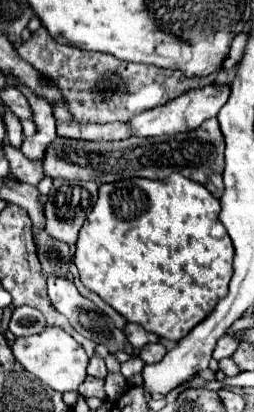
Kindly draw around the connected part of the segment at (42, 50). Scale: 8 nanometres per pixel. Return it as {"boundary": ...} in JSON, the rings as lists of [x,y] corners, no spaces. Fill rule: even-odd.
{"boundary":[[[40,27],[32,35],[32,39],[24,41],[16,51],[24,61],[32,63],[46,77],[54,79],[54,83],[62,89],[62,95],[66,97],[72,115],[80,123],[128,121],[134,115],[140,115],[142,111],[148,111],[156,105],[162,105],[182,95],[188,89],[204,87],[216,81],[216,77],[212,75],[188,79],[188,77],[182,77],[178,71],[158,69],[158,67],[140,65],[140,63],[126,63],[108,53],[96,53],[96,51],[84,51],[70,45],[60,45],[48,35],[46,27]],[[154,83],[162,87],[160,101],[154,101]]]}

